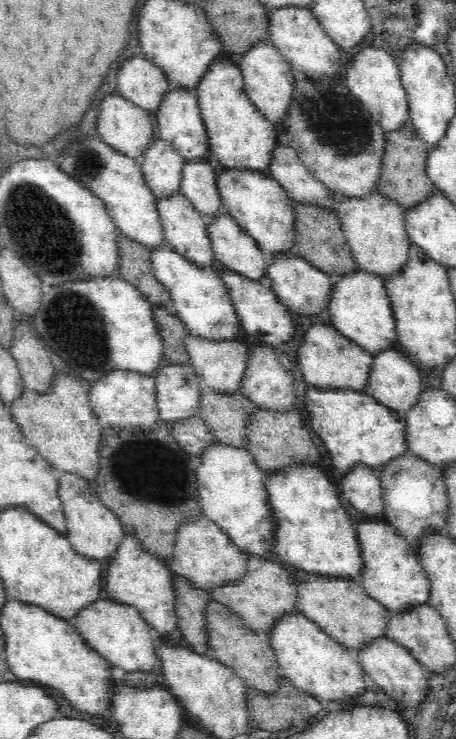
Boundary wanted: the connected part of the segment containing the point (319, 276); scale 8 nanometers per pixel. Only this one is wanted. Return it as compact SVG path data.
M278 251L268 254L264 278L266 284L271 287L272 293L276 295L276 299L290 313L312 316L320 314L328 308L330 294L332 294L332 277L311 265L295 251Z

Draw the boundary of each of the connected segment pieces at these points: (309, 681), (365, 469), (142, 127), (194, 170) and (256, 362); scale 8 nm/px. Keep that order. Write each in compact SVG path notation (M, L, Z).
M298 610L282 613L264 635L271 652L275 654L275 661L280 675L288 679L297 689L306 692L307 696L316 700L326 699L329 701L354 700L362 696L367 690L367 677L359 667L354 653L342 643L336 642L322 627L312 622L306 615Z
M354 463L340 480L342 499L349 502L355 510L376 516L382 514L383 500L379 470L366 463Z
M116 94L102 96L102 100L98 104L96 130L100 132L100 138L106 144L133 159L138 159L145 146L156 137L152 114L142 107L135 106L121 94L120 96L116 96Z
M200 158L184 159L181 168L179 191L203 216L210 218L222 211L222 202L215 185L217 166Z
M262 341L258 346L250 345L248 360L240 379L239 389L260 409L286 411L296 409L293 391L292 362L278 347Z

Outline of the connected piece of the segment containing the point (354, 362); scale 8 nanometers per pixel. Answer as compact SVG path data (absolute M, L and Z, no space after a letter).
M312 322L304 333L298 347L298 368L306 384L332 389L350 389L368 393L367 376L372 366L373 354L358 343L339 334L324 322Z

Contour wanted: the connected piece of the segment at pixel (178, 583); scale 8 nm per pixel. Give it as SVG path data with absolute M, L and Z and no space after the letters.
M172 573L172 586L175 594L175 615L179 628L190 644L191 650L208 654L206 636L206 604L210 602L208 593L196 587L184 576Z

